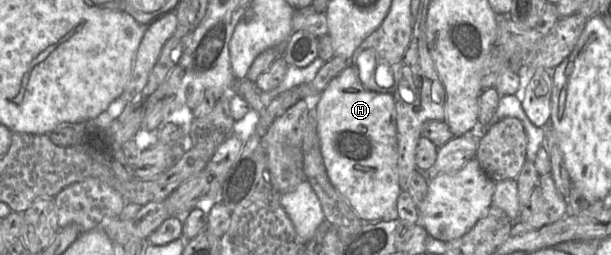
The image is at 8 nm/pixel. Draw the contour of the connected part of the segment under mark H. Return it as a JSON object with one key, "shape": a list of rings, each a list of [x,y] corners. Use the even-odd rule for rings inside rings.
{"shape":[[[348,66],[319,95],[315,112],[323,161],[334,187],[350,202],[362,221],[397,219],[396,203],[401,188],[397,167],[397,125],[393,94],[365,89],[352,66]]]}

